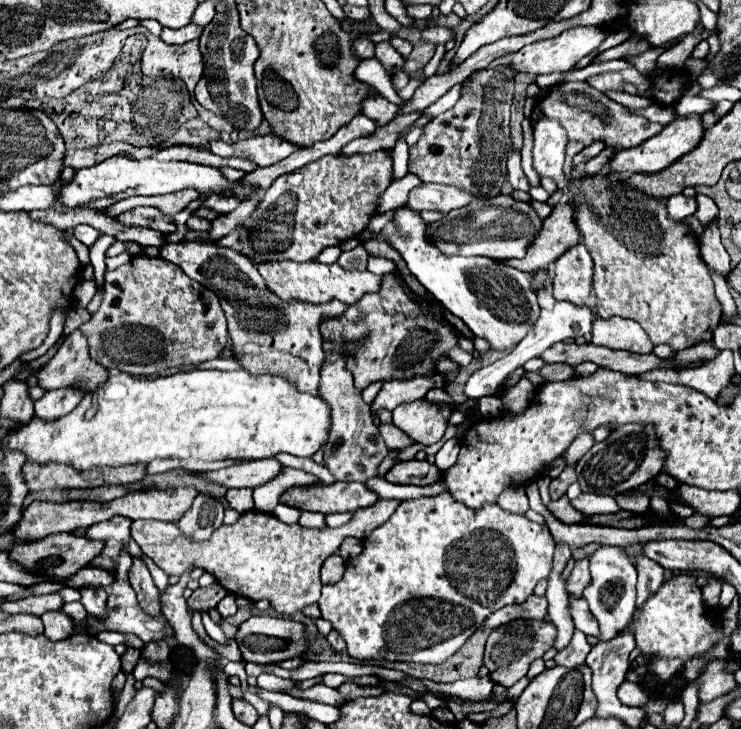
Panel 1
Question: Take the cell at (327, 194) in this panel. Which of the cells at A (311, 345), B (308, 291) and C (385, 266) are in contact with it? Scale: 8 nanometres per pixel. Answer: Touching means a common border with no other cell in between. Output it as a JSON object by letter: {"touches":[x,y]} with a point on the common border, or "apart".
{"A":{"touches":[248,256]},"B":{"touches":[287,259]},"C":"apart"}

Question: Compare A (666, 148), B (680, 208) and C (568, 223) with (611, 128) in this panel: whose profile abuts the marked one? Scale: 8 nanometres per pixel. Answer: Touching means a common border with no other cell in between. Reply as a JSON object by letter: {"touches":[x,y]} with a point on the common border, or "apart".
{"A":{"touches":[642,142]},"B":"apart","C":"apart"}

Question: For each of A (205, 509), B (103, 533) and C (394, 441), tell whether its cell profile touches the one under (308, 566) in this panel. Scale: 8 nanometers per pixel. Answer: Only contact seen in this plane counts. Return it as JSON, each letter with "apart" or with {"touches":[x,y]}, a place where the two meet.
{"A":{"touches":[195,539]},"B":{"touches":[130,529]},"C":"apart"}

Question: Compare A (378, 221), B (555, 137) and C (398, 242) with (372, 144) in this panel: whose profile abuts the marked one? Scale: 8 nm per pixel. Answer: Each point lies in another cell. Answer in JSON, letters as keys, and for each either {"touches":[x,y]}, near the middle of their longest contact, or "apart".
{"A":"apart","B":"apart","C":"apart"}

